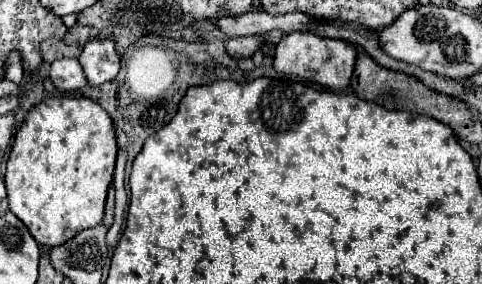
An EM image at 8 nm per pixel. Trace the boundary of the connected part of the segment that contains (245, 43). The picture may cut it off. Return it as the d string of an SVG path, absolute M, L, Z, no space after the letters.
M250 35L250 37L236 37L230 39L226 43L226 51L230 57L252 57L256 49L260 49L264 45L264 37L262 35Z

